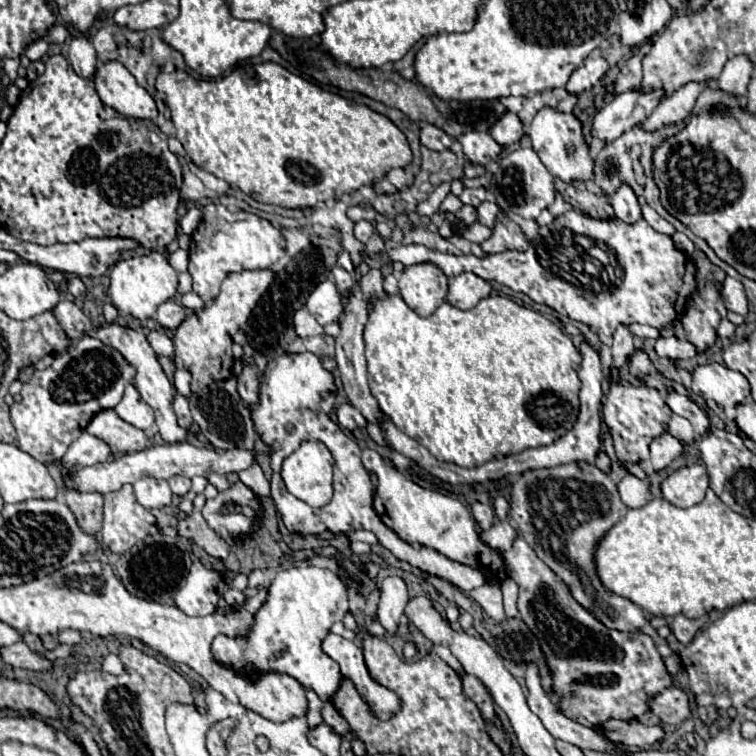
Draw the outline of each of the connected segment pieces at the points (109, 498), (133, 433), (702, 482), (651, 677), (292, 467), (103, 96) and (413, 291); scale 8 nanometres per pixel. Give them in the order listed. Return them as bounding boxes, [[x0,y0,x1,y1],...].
[[102,484,156,554],[86,410,152,454],[662,464,708,508],[502,536,672,726],[282,442,334,508],[94,62,158,118],[398,262,448,316]]

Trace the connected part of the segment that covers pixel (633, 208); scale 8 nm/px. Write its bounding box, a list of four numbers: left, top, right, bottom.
[612,186,642,224]

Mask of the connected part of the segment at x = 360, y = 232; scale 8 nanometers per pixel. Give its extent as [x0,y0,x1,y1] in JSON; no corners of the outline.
[354,220,374,242]

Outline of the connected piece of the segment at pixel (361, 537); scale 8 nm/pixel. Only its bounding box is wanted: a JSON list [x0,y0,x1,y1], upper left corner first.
[346,530,378,545]

